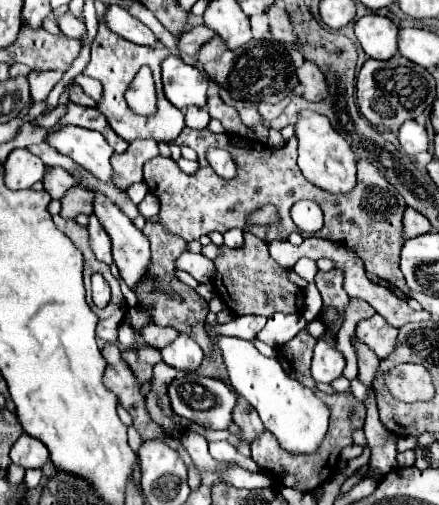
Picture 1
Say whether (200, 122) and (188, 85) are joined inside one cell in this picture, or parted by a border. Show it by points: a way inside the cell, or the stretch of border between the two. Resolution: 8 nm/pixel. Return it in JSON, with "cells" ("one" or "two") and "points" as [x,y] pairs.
{"cells":"two","points":[[184,112],[187,111],[188,108],[191,108],[192,106],[197,106],[198,108],[206,108]]}

